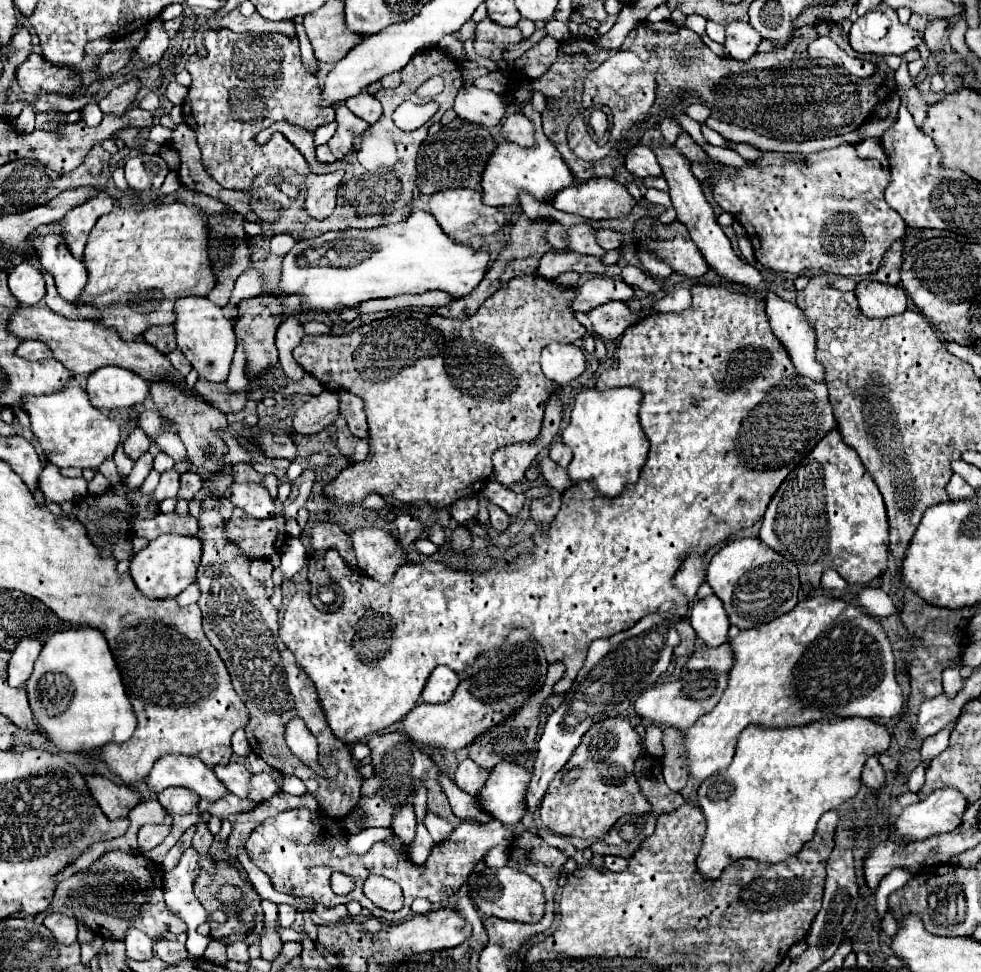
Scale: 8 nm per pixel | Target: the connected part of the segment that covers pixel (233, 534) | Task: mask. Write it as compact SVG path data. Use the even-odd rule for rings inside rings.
M234 508L232 520L224 526L226 538L234 542L250 560L254 558L268 558L274 552L280 552L284 536L284 518L282 514L268 518L268 520L256 520L246 516L240 508Z

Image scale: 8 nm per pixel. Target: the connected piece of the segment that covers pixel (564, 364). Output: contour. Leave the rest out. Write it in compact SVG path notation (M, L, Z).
M552 342L542 350L540 366L546 378L564 386L570 380L578 378L586 368L586 354L574 344Z

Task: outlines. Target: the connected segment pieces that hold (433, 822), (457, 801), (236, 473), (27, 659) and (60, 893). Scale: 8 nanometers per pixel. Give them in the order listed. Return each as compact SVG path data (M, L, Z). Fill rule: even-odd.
M426 814L424 824L426 824L426 828L428 828L428 832L430 832L430 836L432 836L432 840L434 840L436 844L444 842L444 840L450 836L450 832L454 830L450 822L446 822L444 818L438 818L438 816L434 816L434 814Z
M440 774L438 782L442 784L442 788L444 788L446 796L448 796L452 811L461 820L490 820L486 816L486 812L478 808L476 796L470 796L466 792L462 792L446 774Z
M234 464L232 468L232 476L234 476L234 482L260 482L262 480L262 474L258 474L250 464Z
M24 638L16 646L16 650L12 652L10 664L8 664L8 682L10 682L10 686L20 688L30 678L34 660L38 658L40 650L42 650L42 644L38 640L32 640L32 638Z
M106 852L90 868L76 872L68 880L60 882L52 904L48 906L48 910L34 916L34 922L40 924L50 912L70 910L74 910L74 916L80 916L86 926L102 938L124 940L126 930L130 930L132 926L152 939L162 937L165 932L175 935L187 932L187 925L179 918L172 918L172 914L168 914L166 910L160 866L140 854L134 856L124 852Z

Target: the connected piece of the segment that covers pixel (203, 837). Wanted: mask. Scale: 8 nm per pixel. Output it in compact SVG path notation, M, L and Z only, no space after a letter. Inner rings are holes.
M202 818L196 822L196 832L194 832L194 848L198 850L200 855L207 855L213 842L213 835Z

